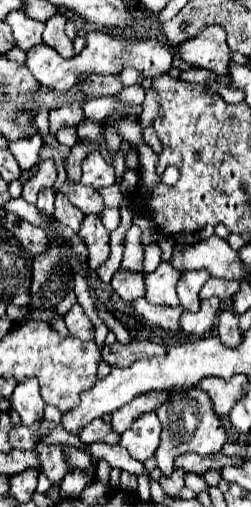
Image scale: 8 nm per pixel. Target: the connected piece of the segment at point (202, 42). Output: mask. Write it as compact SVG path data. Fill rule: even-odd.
M217 25L207 27L195 39L181 43L179 55L183 61L195 67L205 67L215 75L227 75L231 67L231 49L225 41L225 31Z

